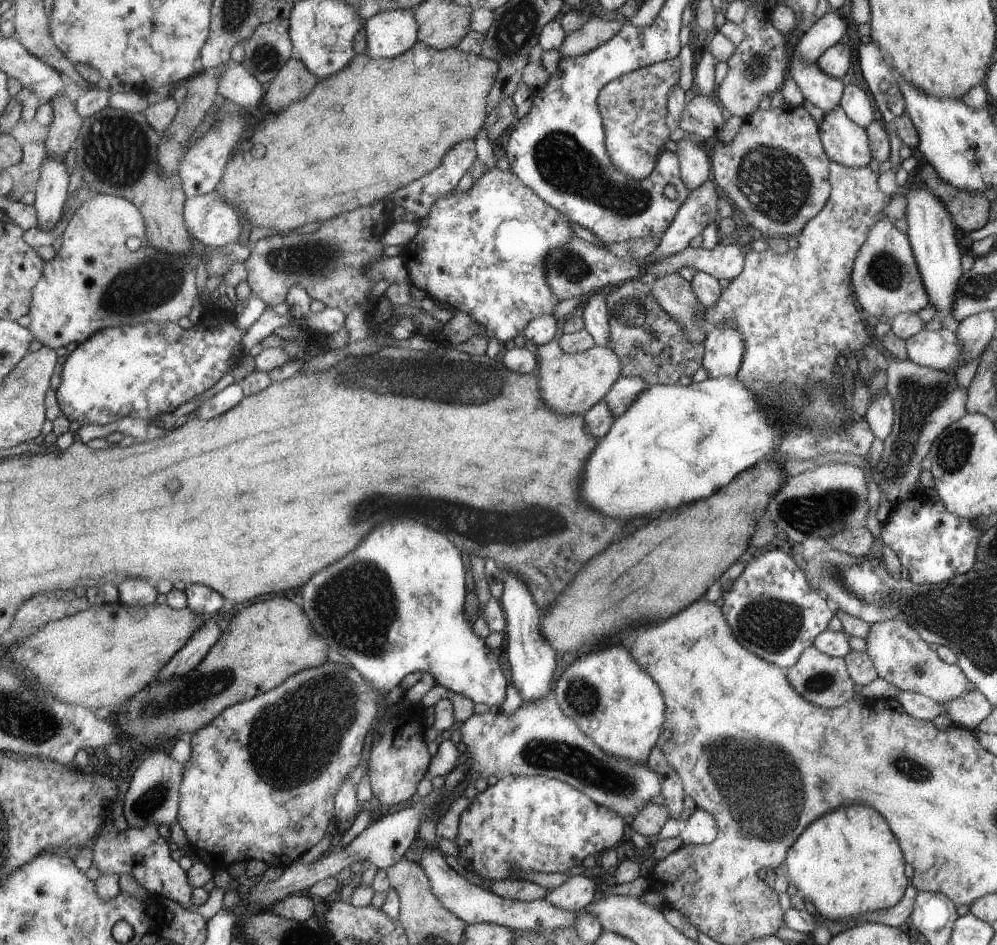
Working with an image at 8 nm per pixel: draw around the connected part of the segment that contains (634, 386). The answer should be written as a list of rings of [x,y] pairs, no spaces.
[[[640,377],[619,378],[603,400],[612,408],[614,416],[618,418],[648,386]]]

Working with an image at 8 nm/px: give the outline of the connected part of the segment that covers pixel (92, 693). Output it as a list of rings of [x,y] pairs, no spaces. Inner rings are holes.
[[[157,602],[144,607],[130,606],[124,603],[108,603],[92,606],[87,611],[48,623],[31,639],[26,639],[5,649],[5,657],[29,672],[34,680],[51,686],[61,701],[73,705],[84,705],[98,709],[102,706],[122,706],[147,684],[156,680],[156,676],[210,617],[223,615],[224,609],[208,615],[200,615],[188,607],[176,610],[166,603]]]

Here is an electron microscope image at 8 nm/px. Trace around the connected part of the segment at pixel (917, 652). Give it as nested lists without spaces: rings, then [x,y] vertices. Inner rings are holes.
[[[896,619],[872,623],[866,642],[865,651],[874,661],[879,676],[889,683],[895,684],[901,691],[922,693],[943,705],[972,692],[972,688],[975,688],[974,691],[976,691],[976,686],[972,684],[960,665],[949,665],[939,656],[938,652],[932,650],[928,643],[922,640],[919,632],[908,623]]]

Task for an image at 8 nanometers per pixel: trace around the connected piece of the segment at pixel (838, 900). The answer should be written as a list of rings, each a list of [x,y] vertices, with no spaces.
[[[854,803],[850,808],[836,808],[828,816],[822,816],[800,835],[787,852],[785,860],[787,878],[798,889],[804,902],[808,900],[809,909],[820,913],[829,921],[851,919],[863,912],[892,908],[903,898],[908,878],[904,874],[904,857],[896,836],[890,832],[888,822],[870,806]]]

